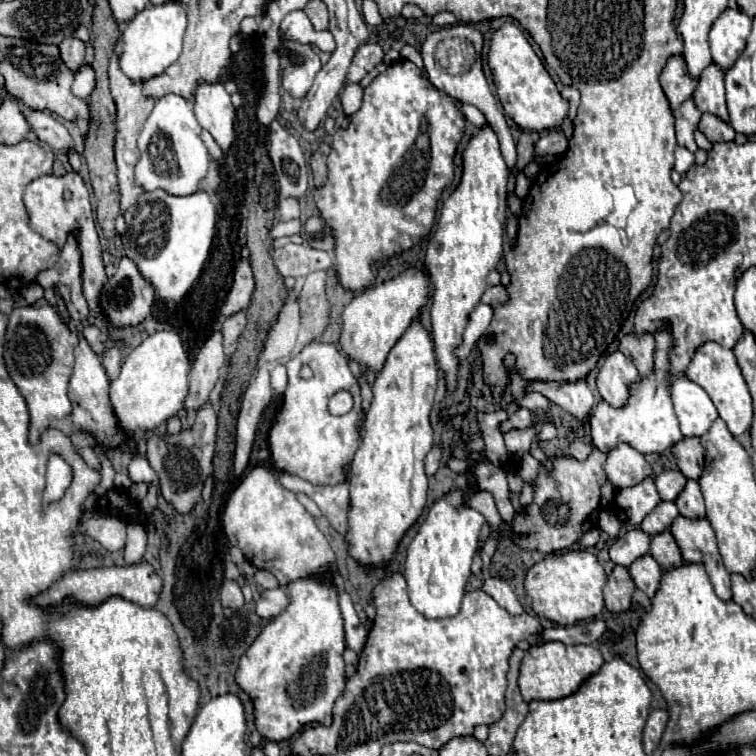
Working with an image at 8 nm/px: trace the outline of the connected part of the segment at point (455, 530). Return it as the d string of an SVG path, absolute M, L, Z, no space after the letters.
M457 489L435 501L425 523L409 545L405 561L405 579L411 605L427 619L447 619L459 613L465 585L471 575L471 561L477 551L477 539L485 517L465 509L467 493Z

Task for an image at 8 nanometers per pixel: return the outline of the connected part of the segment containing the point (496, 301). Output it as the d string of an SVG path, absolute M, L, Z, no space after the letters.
M497 285L497 287L489 287L483 297L481 297L483 303L491 305L491 307L497 307L497 305L503 305L507 301L507 293L505 293L505 287L503 285Z

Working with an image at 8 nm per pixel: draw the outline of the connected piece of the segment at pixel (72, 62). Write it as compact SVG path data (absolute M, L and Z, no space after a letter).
M69 37L69 39L63 39L63 43L59 45L59 49L61 49L63 63L71 71L77 71L83 65L83 59L85 59L85 43L83 41Z

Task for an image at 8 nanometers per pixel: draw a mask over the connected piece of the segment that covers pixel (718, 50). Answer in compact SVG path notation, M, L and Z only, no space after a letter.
M727 9L713 23L709 31L709 45L713 63L727 71L735 59L743 53L747 39L751 35L751 19L739 9Z

